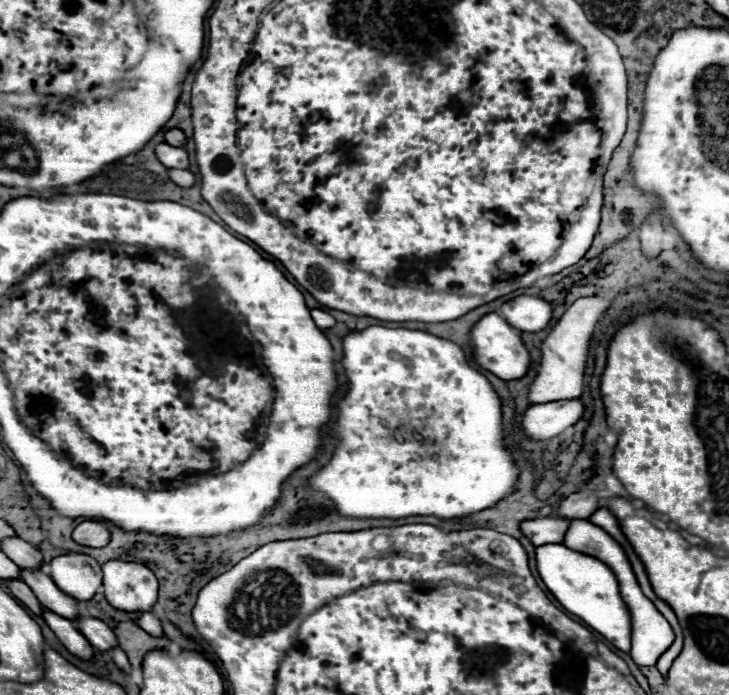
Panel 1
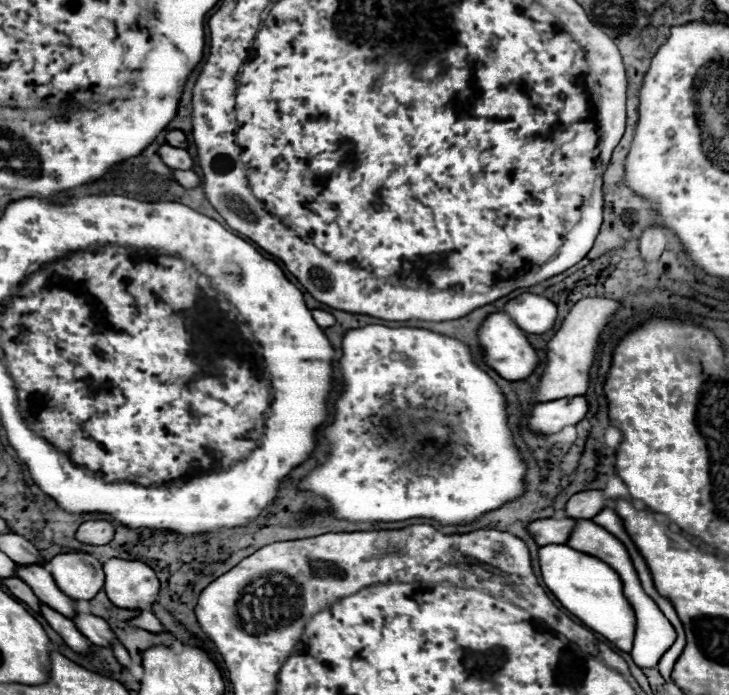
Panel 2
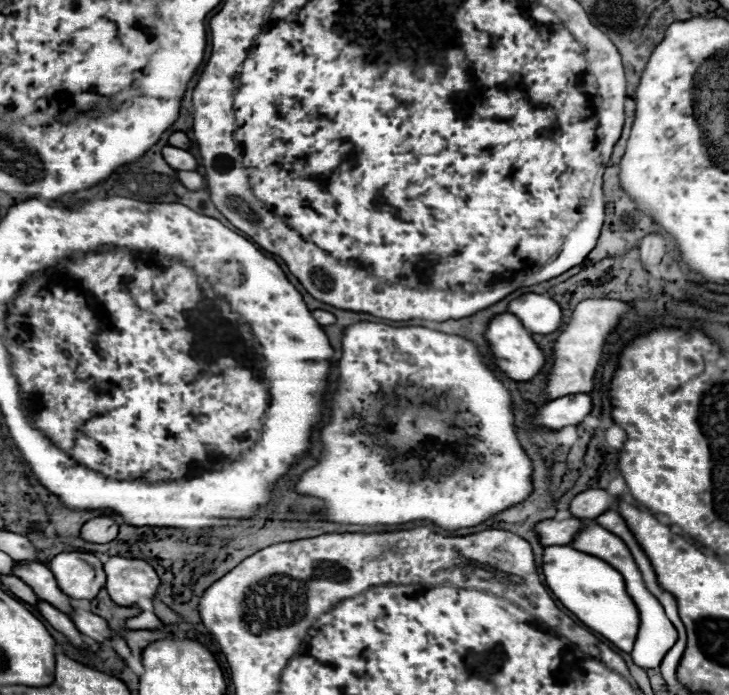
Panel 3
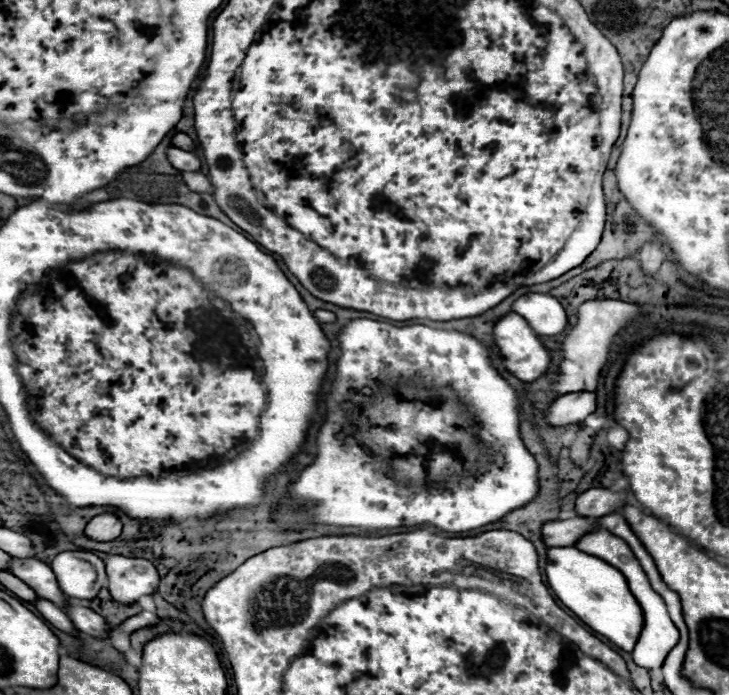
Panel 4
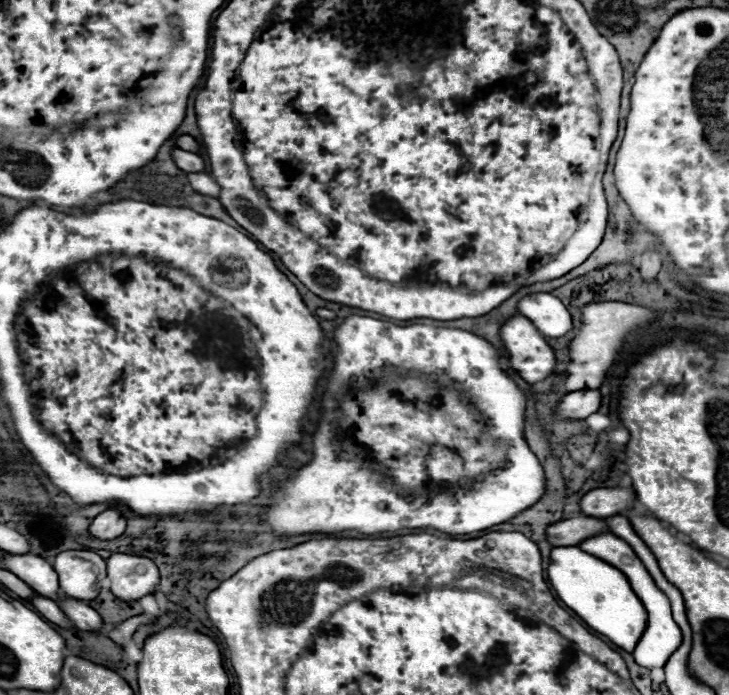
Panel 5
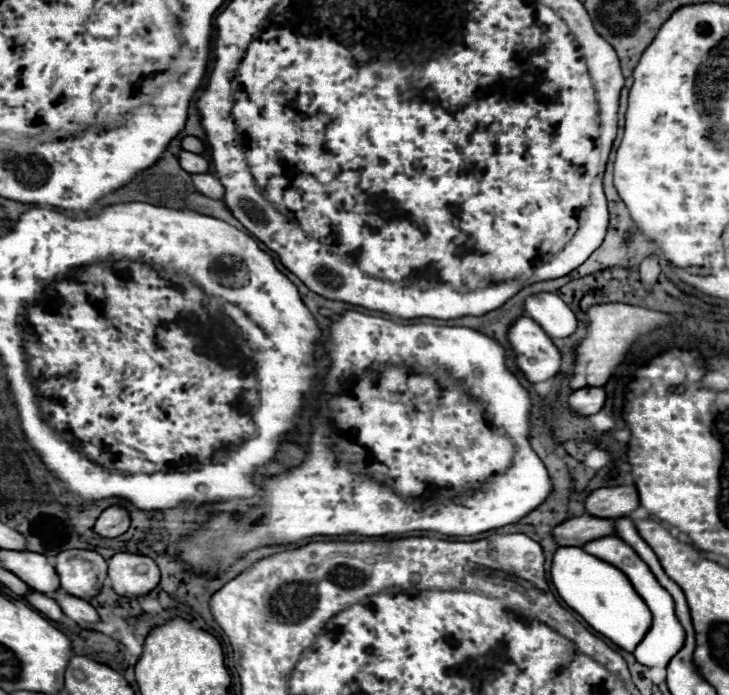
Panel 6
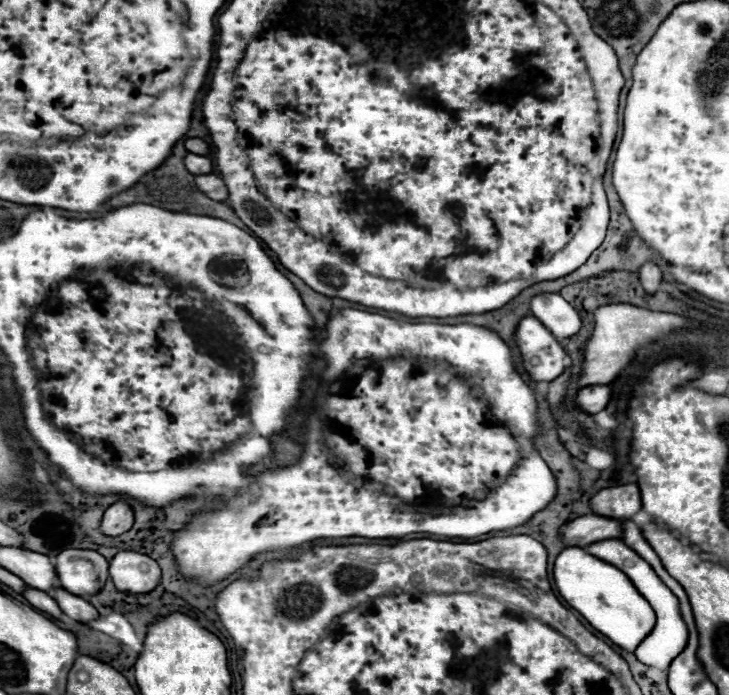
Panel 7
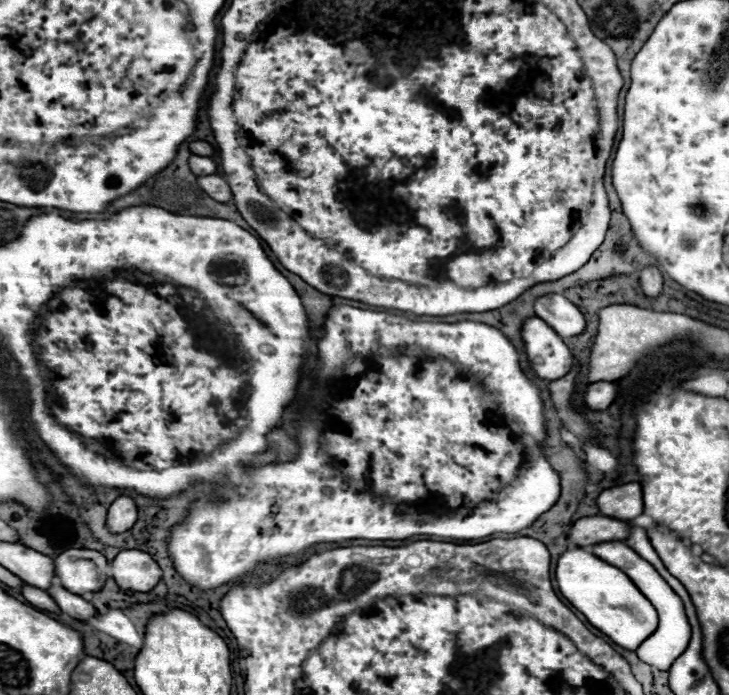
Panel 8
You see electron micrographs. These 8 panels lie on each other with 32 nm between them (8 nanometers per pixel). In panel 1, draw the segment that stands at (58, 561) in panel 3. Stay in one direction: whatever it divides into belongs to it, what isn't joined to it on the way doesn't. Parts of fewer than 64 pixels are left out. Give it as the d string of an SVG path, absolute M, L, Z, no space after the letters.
M86 554L56 556L50 562L50 576L56 586L76 600L90 600L102 586L102 566Z

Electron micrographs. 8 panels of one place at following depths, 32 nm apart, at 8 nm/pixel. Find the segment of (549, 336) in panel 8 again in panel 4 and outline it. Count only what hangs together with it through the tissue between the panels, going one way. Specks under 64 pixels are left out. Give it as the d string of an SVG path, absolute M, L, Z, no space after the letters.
M510 314L510 316L504 316L496 328L494 328L494 340L496 340L496 348L500 352L500 356L504 358L504 368L524 380L524 382L534 382L538 378L542 378L550 368L552 368L552 356L550 356L550 350L540 342L538 334L526 324L526 320L522 320L522 316L518 314Z

